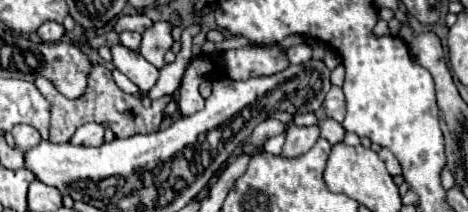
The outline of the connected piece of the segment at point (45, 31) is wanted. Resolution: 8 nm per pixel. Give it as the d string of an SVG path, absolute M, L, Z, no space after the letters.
M44 22L40 28L38 28L38 34L42 40L50 42L50 40L60 40L64 36L64 26L58 24L58 22Z

